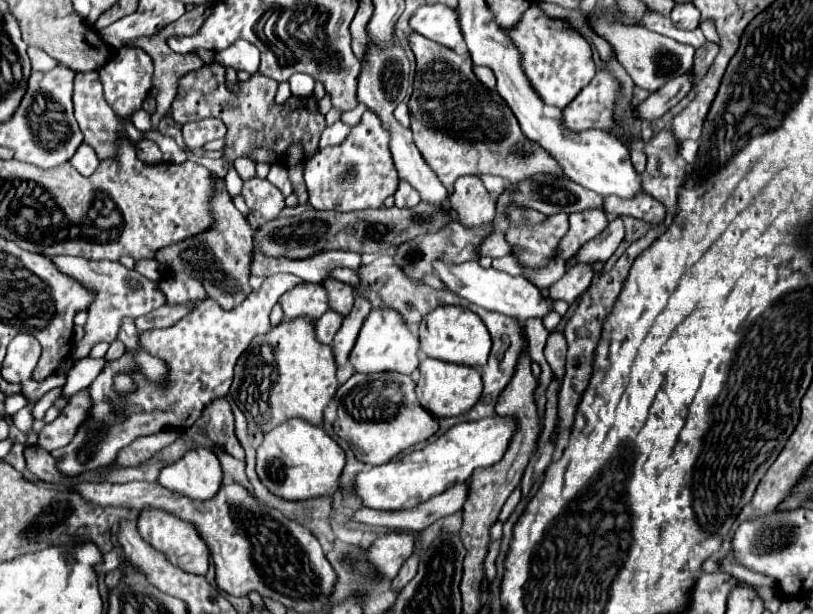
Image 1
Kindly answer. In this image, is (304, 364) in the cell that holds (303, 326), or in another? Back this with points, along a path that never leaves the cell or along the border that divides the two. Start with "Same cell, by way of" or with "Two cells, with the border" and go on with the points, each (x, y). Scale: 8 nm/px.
Same cell, by way of (303, 358)

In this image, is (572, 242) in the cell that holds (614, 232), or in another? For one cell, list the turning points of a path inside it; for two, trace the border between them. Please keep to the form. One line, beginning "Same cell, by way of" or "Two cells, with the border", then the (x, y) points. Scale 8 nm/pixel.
Two cells, with the border (576, 255), (586, 242), (595, 238), (604, 230), (609, 221)

